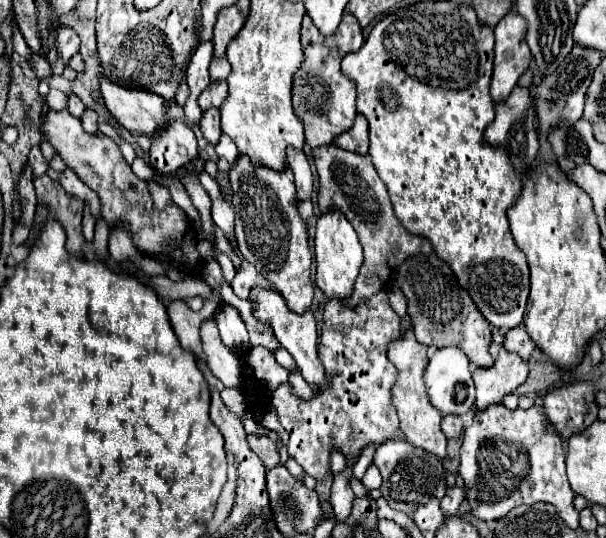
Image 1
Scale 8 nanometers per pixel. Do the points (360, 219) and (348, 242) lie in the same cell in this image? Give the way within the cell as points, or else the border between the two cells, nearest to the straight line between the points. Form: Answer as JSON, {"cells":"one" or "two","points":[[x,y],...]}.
{"cells":"two","points":[[322,213],[342,212],[342,215],[345,215],[345,218],[351,223],[351,226],[353,226],[358,234],[364,260],[356,281]]}

